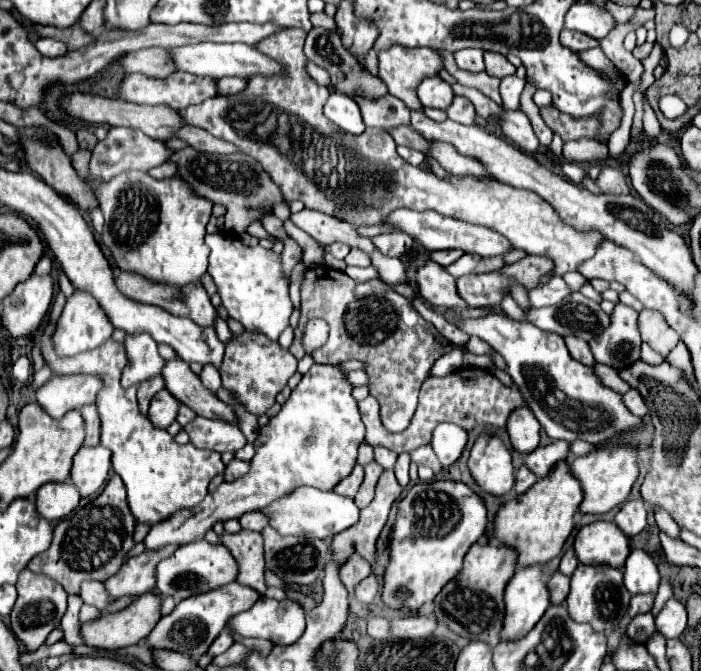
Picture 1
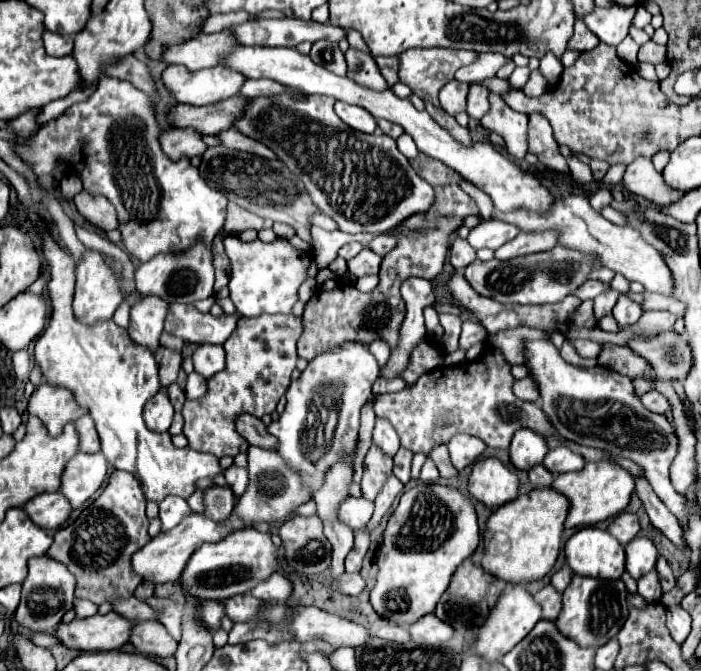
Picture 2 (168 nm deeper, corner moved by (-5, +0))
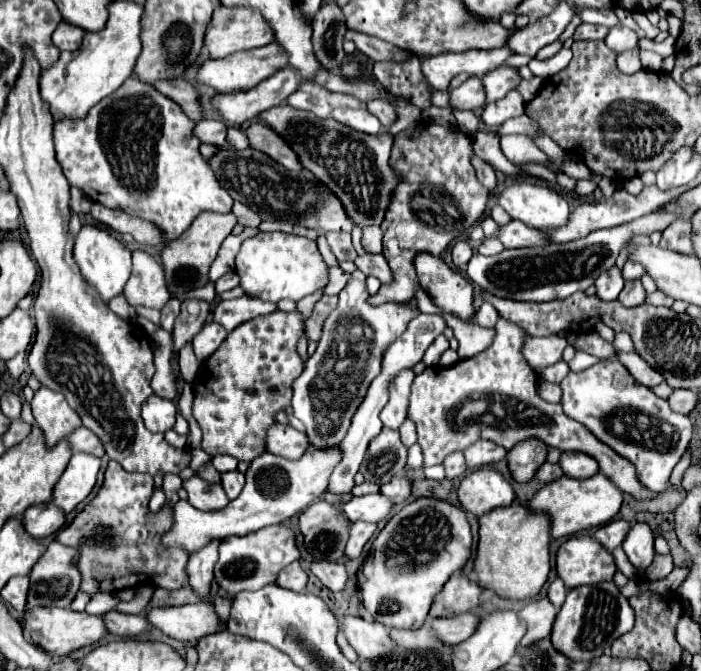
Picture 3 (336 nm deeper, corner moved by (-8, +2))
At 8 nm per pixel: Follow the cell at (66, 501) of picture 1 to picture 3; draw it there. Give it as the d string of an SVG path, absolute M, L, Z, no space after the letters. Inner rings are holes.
M52 503L32 505L22 515L22 525L34 539L46 539L64 525L64 513L60 513Z

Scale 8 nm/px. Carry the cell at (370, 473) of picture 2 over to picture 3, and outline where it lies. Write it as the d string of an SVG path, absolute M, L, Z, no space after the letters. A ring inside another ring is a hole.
M384 427L368 445L360 473L366 481L384 485L392 477L402 475L408 459L408 449L402 445L396 429Z

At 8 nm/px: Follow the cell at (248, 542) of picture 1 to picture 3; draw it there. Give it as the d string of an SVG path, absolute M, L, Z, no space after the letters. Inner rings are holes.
M196 475L182 481L182 487L188 493L188 501L200 511L222 509L224 505L228 505L228 497L220 485L208 485L204 479Z

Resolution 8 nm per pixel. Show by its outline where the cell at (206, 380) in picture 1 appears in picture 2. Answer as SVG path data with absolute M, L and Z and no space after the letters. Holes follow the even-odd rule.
M197 347L193 353L195 371L205 379L211 379L225 369L225 351L223 347Z

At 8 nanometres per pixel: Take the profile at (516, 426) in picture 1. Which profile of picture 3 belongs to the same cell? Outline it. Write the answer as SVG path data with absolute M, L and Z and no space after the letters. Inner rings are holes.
M522 441L520 445L512 447L506 457L512 479L518 483L530 481L538 467L546 461L546 451L548 447L542 441Z

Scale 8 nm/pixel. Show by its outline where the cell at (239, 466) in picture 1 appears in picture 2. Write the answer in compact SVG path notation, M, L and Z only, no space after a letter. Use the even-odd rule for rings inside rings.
M231 465L229 469L225 469L225 479L227 479L229 487L233 489L233 493L243 495L245 489L247 489L247 485L249 485L249 471L245 467Z

